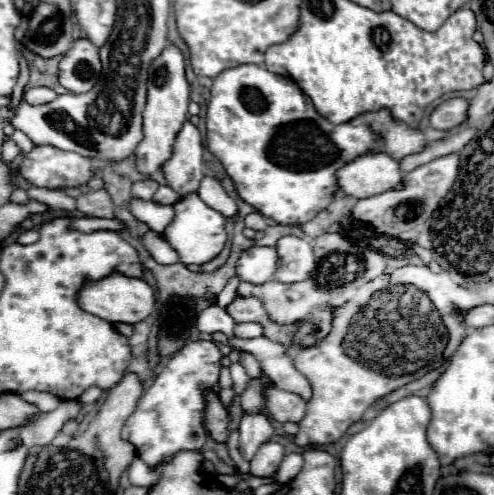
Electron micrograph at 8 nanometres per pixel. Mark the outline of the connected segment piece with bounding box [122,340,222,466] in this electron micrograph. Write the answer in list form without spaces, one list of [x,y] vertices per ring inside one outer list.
[[[188,342],[156,376],[152,386],[138,400],[136,410],[130,414],[122,428],[122,438],[136,446],[138,456],[150,464],[158,466],[168,462],[174,454],[182,450],[202,450],[206,442],[204,428],[204,408],[206,390],[214,390],[218,384],[222,352],[214,342]]]

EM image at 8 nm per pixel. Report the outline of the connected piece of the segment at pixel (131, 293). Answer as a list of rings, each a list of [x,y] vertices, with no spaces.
[[[112,274],[108,278],[98,280],[98,282],[86,282],[84,290],[78,294],[78,304],[86,312],[90,312],[90,314],[94,314],[94,316],[98,316],[102,320],[108,320],[112,324],[124,322],[124,324],[134,326],[134,324],[146,320],[154,312],[156,294],[144,280],[126,278],[122,274]]]

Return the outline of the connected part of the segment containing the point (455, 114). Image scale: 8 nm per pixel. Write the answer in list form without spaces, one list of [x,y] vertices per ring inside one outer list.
[[[450,98],[434,108],[434,112],[430,114],[430,126],[442,132],[458,128],[466,120],[466,110],[468,102],[464,98]]]

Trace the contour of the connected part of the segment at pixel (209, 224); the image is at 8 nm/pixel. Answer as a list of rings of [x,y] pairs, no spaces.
[[[196,192],[186,196],[186,200],[178,200],[178,204],[174,204],[174,210],[178,212],[178,216],[174,216],[174,224],[170,224],[170,228],[166,228],[164,236],[166,236],[166,240],[170,240],[172,248],[178,252],[180,262],[204,264],[222,252],[222,248],[226,244],[226,230],[224,230],[224,216],[220,212],[208,208],[198,198]]]

